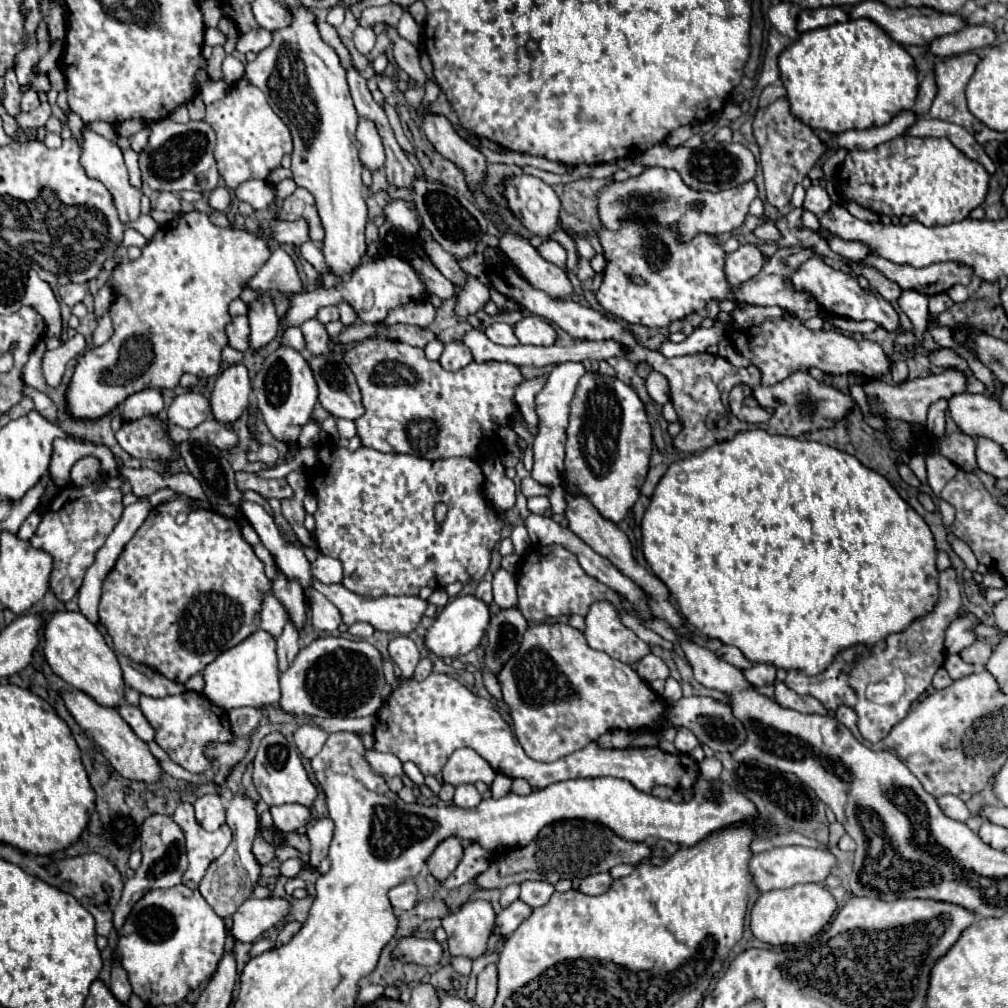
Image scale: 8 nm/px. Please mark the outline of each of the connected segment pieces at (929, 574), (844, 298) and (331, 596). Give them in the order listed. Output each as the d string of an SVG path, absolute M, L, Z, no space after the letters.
M748 430L748 432L738 432L732 440L724 440L724 442L716 442L714 446L706 448L704 452L684 458L680 462L674 462L668 466L666 474L660 478L654 494L652 494L652 502L642 518L642 552L644 558L650 566L650 570L668 586L668 590L672 592L672 598L678 602L678 608L682 612L682 616L702 634L706 634L708 638L718 638L724 644L732 644L736 648L742 650L742 654L752 660L752 662L772 662L776 668L784 668L784 670L804 670L804 674L816 674L816 670L826 670L828 662L832 662L832 658L836 656L836 650L844 650L844 646L854 646L856 642L864 642L866 646L880 646L880 642L884 642L884 638L892 632L900 632L904 630L904 626L908 626L908 622L912 622L912 618L916 618L916 614L924 614L924 610L932 610L932 602L936 602L936 578L938 578L938 570L936 570L936 542L932 538L932 532L928 528L928 524L924 522L922 516L918 516L900 496L898 492L888 484L888 480L880 474L876 474L874 470L866 468L862 462L858 462L854 456L820 444L820 442L812 442L812 440L798 440L798 438L790 438L790 436L770 436L764 430Z
M808 258L806 262L802 262L792 278L790 278L792 286L798 290L798 292L806 292L810 294L820 310L824 314L832 314L832 316L844 316L844 318L850 318L850 320L856 320L856 322L862 322L862 320L872 320L876 322L880 328L888 330L888 332L900 332L900 318L898 318L898 312L892 308L892 304L882 298L878 292L874 290L864 290L860 288L860 284L856 282L854 276L850 274L844 274L844 272L838 272L834 268L830 268L828 264L824 264L822 258Z
M316 578L312 580L312 586L322 592L342 614L342 622L344 624L356 624L356 622L368 622L372 624L376 630L384 630L384 632L392 632L392 634L410 634L422 620L424 610L426 610L426 600L418 598L418 596L382 596L382 598L368 598L368 596L360 596L350 592L348 588L344 588L342 584L322 584Z

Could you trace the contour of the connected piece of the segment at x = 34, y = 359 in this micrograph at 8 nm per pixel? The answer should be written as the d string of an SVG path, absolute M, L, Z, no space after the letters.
M40 342L40 344L34 348L34 352L32 352L32 356L30 356L30 362L28 362L26 368L24 368L24 382L26 382L30 388L38 390L38 392L44 392L44 390L48 388L44 376L42 376L42 356L44 356L44 352L46 352L46 346L44 346L44 342Z

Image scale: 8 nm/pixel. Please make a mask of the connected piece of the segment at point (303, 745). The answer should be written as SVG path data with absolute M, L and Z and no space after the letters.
M302 724L294 732L294 742L304 758L314 758L314 754L320 752L320 748L324 746L328 736L330 734L316 724Z

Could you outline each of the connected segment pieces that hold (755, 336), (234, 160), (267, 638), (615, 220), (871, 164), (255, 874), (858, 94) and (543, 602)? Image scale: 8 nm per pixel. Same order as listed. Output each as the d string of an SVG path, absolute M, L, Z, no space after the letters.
M738 304L738 310L734 310L732 312L732 318L734 318L734 328L732 328L732 342L734 342L734 346L736 346L736 350L742 350L742 356L744 356L744 350L748 350L748 360L754 364L754 366L758 366L761 372L761 383L766 386L772 386L786 378L786 376L790 376L792 372L796 372L796 370L802 370L802 372L806 372L808 368L812 368L812 366L816 366L816 368L820 368L820 370L824 370L824 372L828 372L828 374L864 374L864 376L868 376L868 378L882 378L886 372L890 372L890 358L886 358L884 356L884 350L876 344L876 342L868 342L868 340L862 340L862 342L856 342L856 340L852 340L852 338L846 338L844 334L838 334L836 330L816 330L816 332L812 332L812 330L808 330L794 314L790 314L790 312L786 312L786 310L780 310L778 306L772 306L772 308L762 308L762 306L740 306Z
M238 80L226 98L208 104L204 120L216 132L214 158L218 162L218 172L230 190L252 178L264 180L270 170L280 166L282 156L292 152L292 136L288 126L270 108L262 90L250 82Z
M256 630L248 638L244 638L234 648L222 652L212 664L204 670L204 696L224 710L242 708L242 706L266 706L276 704L280 700L278 686L278 660L276 660L276 640L266 630Z
M652 168L652 170L644 170L644 174L630 178L626 182L612 182L606 188L602 188L598 212L600 212L600 222L610 230L616 230L616 226L620 226L620 220L624 218L646 214L656 218L658 222L664 222L664 226L678 228L682 238L690 240L700 232L706 232L706 234L734 232L744 222L748 214L748 206L756 196L758 196L758 190L754 180L726 192L710 194L710 192L688 190L688 186L680 182L680 176L674 170Z
M900 136L874 150L852 150L842 164L842 196L872 212L910 216L924 226L946 226L968 218L988 192L988 172L964 156L948 138Z
M244 792L234 794L234 798L228 804L226 810L226 824L232 828L234 838L228 846L228 850L216 860L212 862L212 866L208 868L208 874L204 876L204 882L200 882L200 892L204 894L206 902L228 922L232 922L232 914L238 910L238 906L250 898L252 890L258 884L260 878L260 864L256 862L256 858L252 858L252 842L256 838L258 832L258 816L256 816L256 802L252 798L248 798Z
M866 18L802 32L796 42L780 52L778 68L780 80L786 88L786 98L790 102L790 112L812 130L828 130L832 134L852 128L864 130L872 126L884 126L900 110L910 110L918 92L918 76L912 56Z
M542 546L538 550L530 550L524 558L524 566L518 574L518 608L524 614L528 622L544 622L548 618L558 618L558 616L572 616L572 614L588 614L592 602L596 600L610 600L622 616L622 622L636 632L636 636L652 646L660 646L666 650L674 650L674 644L658 636L656 632L644 628L632 614L626 614L620 606L620 596L604 586L602 582L596 582L596 578L584 574L580 564L576 562L576 556L564 546Z

